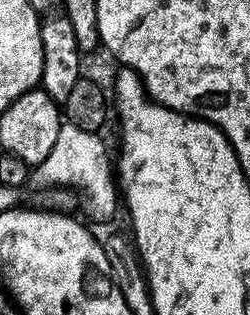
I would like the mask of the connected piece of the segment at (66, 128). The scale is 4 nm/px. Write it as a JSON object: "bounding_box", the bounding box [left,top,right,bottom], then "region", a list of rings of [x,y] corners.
{"bounding_box":[31,121,119,222],"region":[[[66,121],[59,128],[59,140],[40,166],[32,171],[31,178],[41,188],[68,188],[79,192],[80,201],[85,202],[85,210],[97,222],[113,218],[119,210],[119,186],[115,181],[115,170],[111,165],[111,154],[105,147],[100,133],[93,133]]]}

